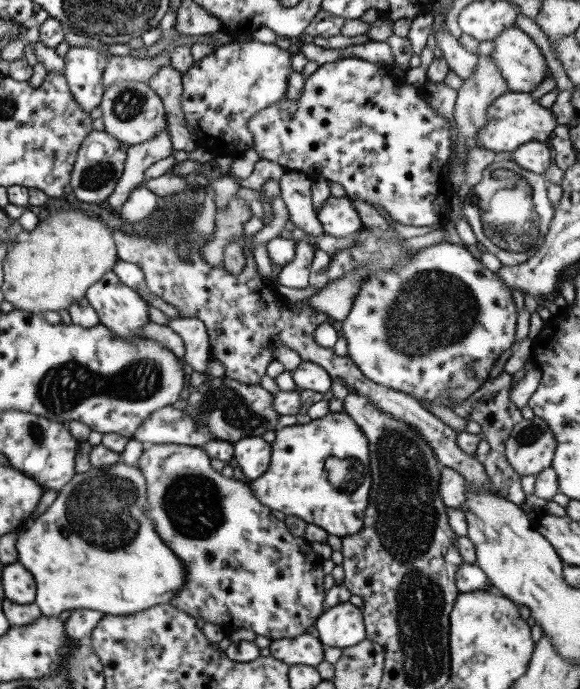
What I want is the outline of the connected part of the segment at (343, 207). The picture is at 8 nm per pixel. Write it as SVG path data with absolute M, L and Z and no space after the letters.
M329 196L314 214L322 232L333 238L348 236L362 226L347 197Z

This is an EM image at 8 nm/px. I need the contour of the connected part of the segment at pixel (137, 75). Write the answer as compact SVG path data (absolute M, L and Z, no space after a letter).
M163 50L161 54L147 58L141 54L127 54L127 56L111 55L106 57L105 68L101 74L103 90L109 85L123 80L139 81L147 84L149 77L157 73L161 66L169 65L169 50Z

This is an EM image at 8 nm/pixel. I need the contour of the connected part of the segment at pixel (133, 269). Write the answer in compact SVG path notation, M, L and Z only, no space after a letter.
M117 260L112 267L112 272L117 276L117 279L121 281L121 284L137 292L137 295L147 302L147 304L158 308L164 315L167 314L168 318L181 318L179 311L175 309L175 305L167 304L167 302L161 300L161 298L149 291L149 288L147 288L145 284L143 272L141 272L135 264Z

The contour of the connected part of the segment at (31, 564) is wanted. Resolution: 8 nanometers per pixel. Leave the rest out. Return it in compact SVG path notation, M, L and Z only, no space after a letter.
M121 460L115 462L109 469L99 470L90 467L89 471L84 474L75 474L74 478L71 478L71 481L59 490L58 495L46 510L29 522L25 531L21 531L15 540L16 561L20 562L21 566L31 574L36 584L33 602L38 606L40 614L43 614L45 618L56 618L63 610L73 611L83 608L102 612L103 615L123 616L171 601L171 597L181 589L181 585L185 581L185 570L183 570L183 564L179 562L179 558L159 540L159 536L151 524L151 518L145 516L145 507L147 507L147 498L143 474L137 467L126 466Z

